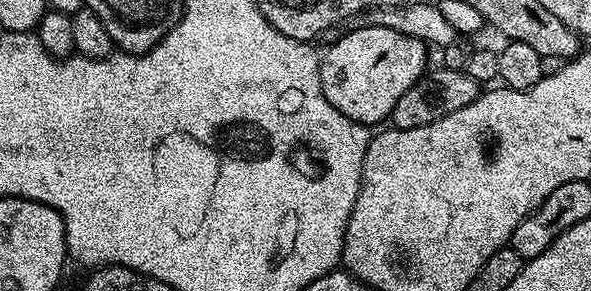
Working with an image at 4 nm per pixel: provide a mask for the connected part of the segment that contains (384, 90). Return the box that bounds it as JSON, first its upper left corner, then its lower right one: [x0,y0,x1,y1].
[319,27,428,127]

